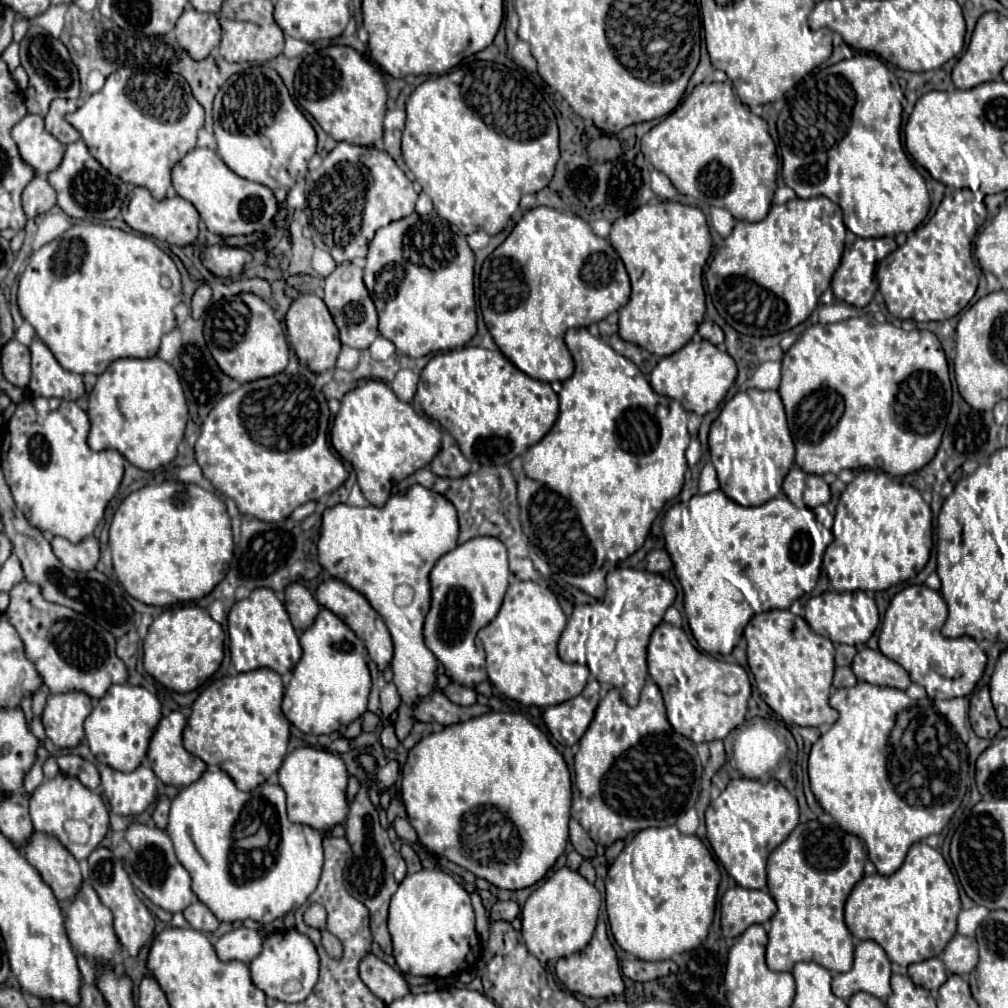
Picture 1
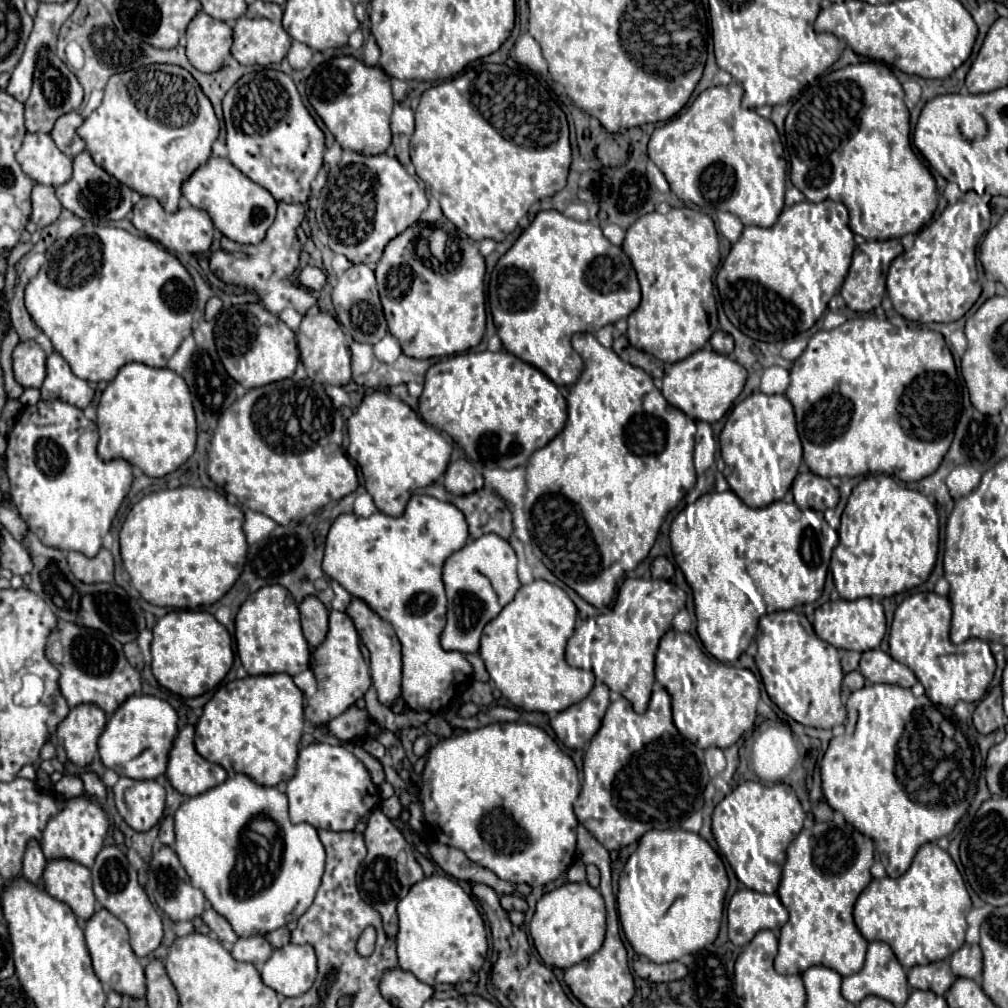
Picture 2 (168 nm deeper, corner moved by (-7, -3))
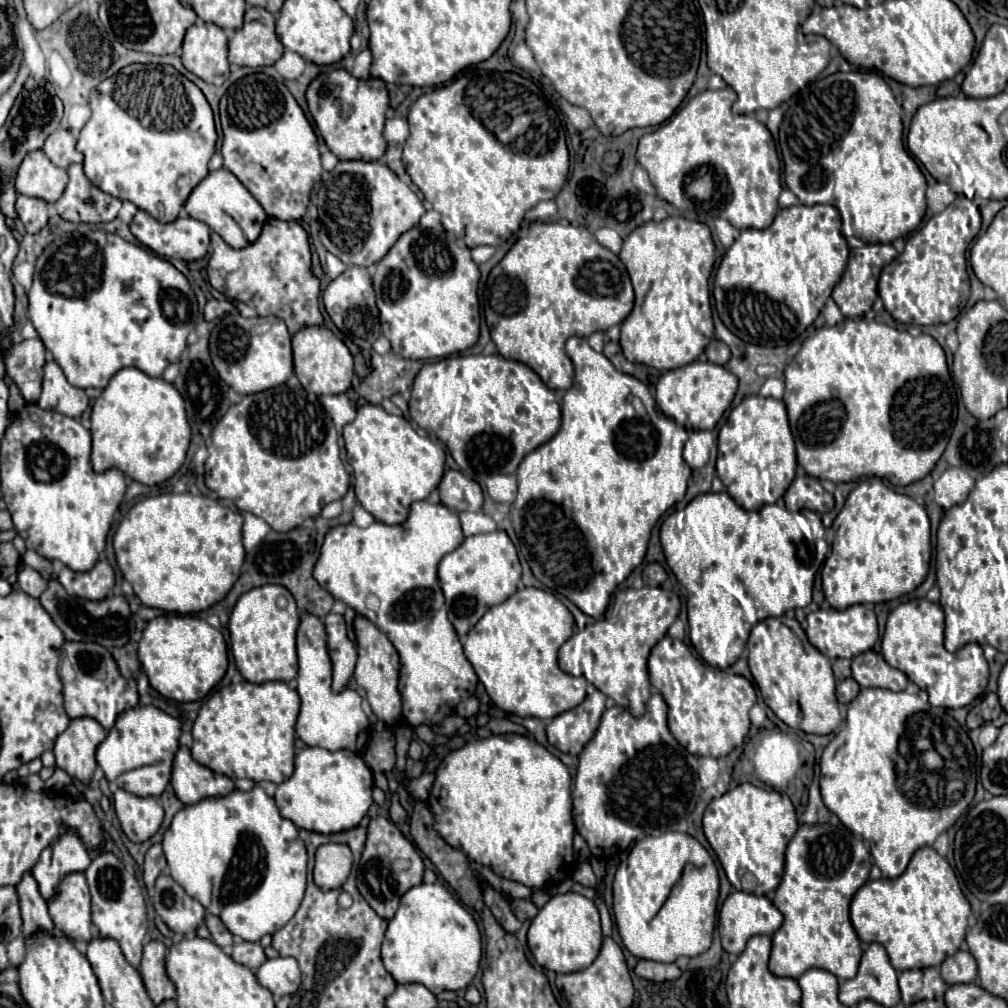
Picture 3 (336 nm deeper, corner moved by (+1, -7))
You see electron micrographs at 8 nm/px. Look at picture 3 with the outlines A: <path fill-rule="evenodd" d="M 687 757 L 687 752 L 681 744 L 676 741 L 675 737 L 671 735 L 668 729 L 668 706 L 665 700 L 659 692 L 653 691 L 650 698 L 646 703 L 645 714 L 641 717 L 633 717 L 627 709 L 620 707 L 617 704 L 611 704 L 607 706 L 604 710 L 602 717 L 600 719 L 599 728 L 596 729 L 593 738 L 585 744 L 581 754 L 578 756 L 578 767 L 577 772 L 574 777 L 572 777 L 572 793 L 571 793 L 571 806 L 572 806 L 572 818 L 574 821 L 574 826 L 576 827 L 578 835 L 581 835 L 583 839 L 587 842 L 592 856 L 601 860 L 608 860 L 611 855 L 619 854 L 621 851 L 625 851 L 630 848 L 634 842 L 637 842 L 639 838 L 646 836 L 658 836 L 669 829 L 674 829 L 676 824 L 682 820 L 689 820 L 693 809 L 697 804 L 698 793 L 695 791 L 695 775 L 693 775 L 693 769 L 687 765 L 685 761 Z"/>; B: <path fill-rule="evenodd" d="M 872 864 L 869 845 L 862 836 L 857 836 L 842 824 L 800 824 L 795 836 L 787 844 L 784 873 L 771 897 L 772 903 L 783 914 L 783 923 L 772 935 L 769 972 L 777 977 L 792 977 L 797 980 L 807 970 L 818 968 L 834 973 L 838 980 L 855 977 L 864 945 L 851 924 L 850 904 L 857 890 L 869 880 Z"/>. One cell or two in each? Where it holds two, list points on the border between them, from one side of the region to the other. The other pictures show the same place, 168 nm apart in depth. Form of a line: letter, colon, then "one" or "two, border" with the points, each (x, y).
A: one
B: one

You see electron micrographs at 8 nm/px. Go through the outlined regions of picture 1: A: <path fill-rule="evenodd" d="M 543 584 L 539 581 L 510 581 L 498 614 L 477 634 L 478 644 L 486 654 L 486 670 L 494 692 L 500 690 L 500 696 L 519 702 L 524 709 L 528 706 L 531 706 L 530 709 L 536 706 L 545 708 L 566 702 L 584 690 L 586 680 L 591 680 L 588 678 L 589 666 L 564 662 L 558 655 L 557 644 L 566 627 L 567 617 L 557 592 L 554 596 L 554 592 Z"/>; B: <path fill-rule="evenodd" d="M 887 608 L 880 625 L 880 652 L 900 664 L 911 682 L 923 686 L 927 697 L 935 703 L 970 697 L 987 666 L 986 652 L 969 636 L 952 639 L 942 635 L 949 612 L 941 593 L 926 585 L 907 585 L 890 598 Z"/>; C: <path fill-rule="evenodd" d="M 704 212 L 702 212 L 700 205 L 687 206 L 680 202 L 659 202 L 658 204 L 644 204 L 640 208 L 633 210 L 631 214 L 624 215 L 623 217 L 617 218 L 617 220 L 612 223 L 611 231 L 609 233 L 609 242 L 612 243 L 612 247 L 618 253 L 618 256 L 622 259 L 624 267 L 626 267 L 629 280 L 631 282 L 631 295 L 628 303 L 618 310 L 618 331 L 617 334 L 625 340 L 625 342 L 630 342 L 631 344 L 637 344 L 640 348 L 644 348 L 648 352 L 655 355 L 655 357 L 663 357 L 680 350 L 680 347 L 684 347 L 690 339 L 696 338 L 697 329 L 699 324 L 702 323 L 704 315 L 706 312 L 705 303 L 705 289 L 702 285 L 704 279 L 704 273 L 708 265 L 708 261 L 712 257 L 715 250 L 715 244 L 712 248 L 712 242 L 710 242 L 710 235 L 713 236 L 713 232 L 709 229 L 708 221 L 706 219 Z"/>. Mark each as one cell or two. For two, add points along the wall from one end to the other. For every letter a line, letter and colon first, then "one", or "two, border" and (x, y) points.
A: one
B: one
C: one

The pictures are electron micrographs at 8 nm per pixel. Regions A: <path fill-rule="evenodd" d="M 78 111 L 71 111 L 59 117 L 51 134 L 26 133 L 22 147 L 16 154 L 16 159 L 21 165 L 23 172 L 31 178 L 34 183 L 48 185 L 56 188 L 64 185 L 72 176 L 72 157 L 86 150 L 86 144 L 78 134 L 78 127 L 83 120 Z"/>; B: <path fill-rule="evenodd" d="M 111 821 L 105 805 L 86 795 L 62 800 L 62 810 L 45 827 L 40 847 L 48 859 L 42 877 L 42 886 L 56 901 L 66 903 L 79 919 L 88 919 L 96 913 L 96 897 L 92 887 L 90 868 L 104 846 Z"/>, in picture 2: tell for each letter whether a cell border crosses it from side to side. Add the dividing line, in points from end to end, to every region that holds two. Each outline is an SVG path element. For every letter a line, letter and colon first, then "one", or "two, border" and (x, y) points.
A: two, border (50, 134), (49, 136), (54, 144), (71, 158)
B: two, border (48, 860), (58, 858), (73, 860), (89, 868)

